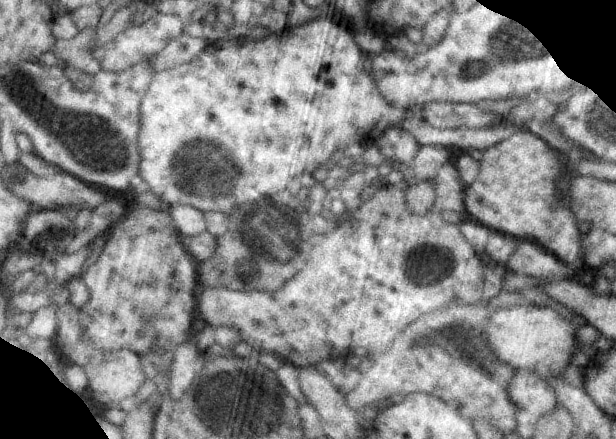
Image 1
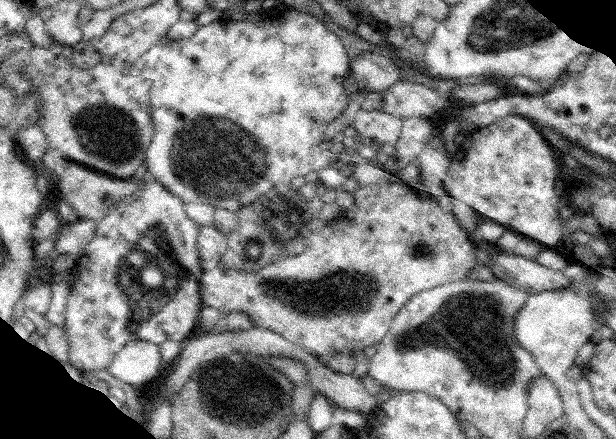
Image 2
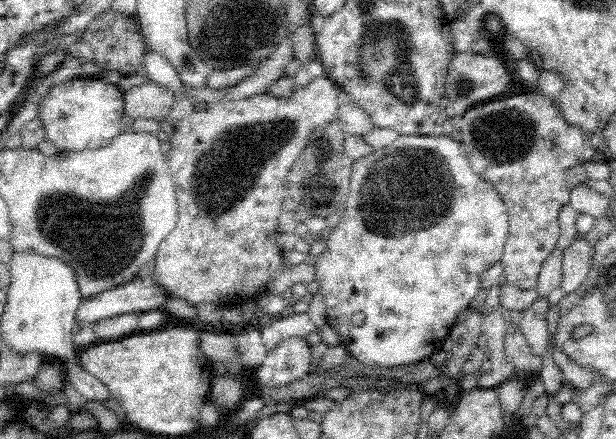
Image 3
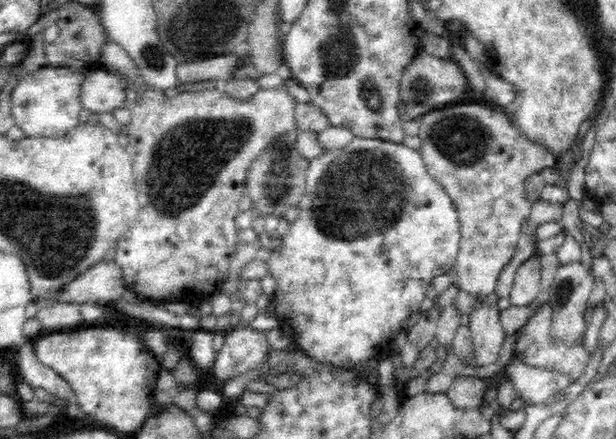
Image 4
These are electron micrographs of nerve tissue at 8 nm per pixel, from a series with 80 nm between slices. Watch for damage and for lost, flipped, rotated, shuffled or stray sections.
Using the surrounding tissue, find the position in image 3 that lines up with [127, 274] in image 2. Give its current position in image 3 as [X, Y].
[401, 45]

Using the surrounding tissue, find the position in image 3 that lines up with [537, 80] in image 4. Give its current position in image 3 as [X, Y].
[574, 69]

